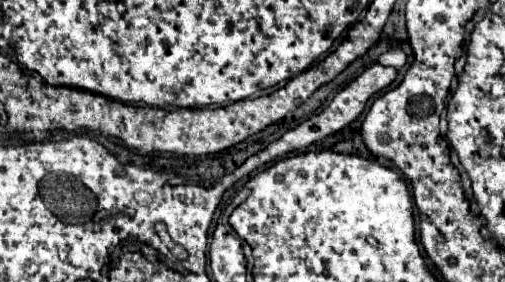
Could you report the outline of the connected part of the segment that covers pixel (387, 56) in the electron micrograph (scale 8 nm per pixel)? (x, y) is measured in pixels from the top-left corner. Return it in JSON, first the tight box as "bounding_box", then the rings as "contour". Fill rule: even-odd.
{"bounding_box":[378,48,406,68],"contour":[[[392,48],[392,50],[384,52],[384,54],[380,54],[378,62],[380,62],[382,66],[392,66],[392,68],[402,68],[402,66],[406,64],[406,54],[404,54],[404,52],[400,50],[400,48]]]}

